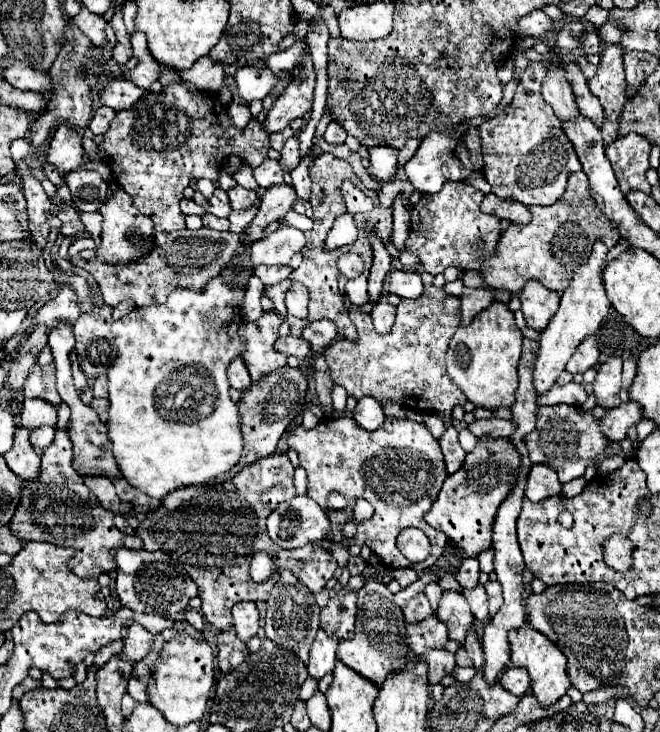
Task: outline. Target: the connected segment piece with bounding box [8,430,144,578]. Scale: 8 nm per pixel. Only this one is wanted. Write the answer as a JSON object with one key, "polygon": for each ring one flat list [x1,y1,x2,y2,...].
{"polygon":[[56,430,52,444,42,452,38,480,22,486,20,502,8,526,22,542,50,542,54,546,74,548,76,554,68,560,70,572,80,578,98,578,102,572,112,570,118,548,140,550,144,544,138,536,122,534,114,526,112,512,100,508,100,502,82,480,84,478,72,468,72,442,68,440,68,430]]}

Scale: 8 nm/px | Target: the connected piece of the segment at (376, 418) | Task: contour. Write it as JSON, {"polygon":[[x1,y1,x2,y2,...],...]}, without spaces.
{"polygon":[[364,396,364,398,358,400,352,418,354,418,354,422,360,428,364,428,364,430,376,430,376,428,380,428,380,424,384,422,386,416,382,412,380,402,372,400,370,396]]}

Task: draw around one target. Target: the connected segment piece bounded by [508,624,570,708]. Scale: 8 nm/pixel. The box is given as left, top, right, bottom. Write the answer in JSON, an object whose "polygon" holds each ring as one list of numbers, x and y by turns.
{"polygon":[[524,624,522,628,514,630,508,636,508,642,510,642,510,664,516,668,524,668,530,674,530,690,536,696,536,700,546,708,558,702,570,688,570,680,566,676,566,656,556,648,556,644,552,644,546,636,536,632,530,624]]}

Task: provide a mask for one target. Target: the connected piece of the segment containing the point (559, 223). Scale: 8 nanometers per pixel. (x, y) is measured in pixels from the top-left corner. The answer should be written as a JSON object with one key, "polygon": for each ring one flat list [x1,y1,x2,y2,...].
{"polygon":[[576,172,568,178,566,192,552,206,532,206,532,220,528,224,510,224,496,246,496,254,482,264,484,280,496,290,518,294,528,280,538,280,552,292,564,292,572,280,574,268,586,264,596,240,608,248,616,246,620,236,600,216,600,208,588,196,588,176]]}

